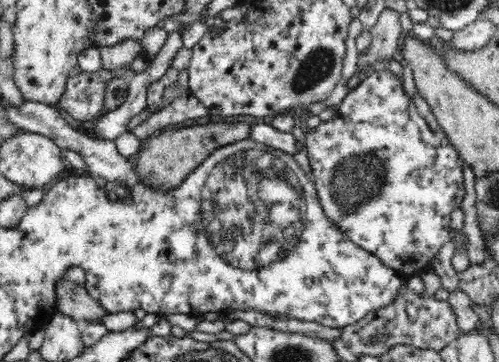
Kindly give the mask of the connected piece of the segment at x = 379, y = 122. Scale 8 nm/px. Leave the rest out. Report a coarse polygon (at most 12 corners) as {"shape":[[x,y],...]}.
{"shape":[[387,66],[305,127],[321,207],[431,268],[464,160]]}

